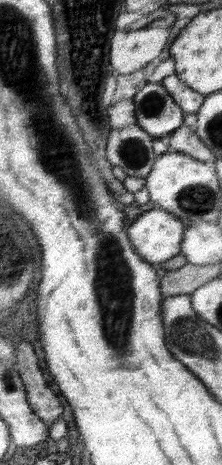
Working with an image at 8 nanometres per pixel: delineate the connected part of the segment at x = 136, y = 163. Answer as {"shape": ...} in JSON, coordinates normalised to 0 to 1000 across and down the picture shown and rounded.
{"shape":[[[617,267],[500,282],[477,335],[581,381],[662,381],[689,368],[707,333],[689,327],[694,295]]]}

